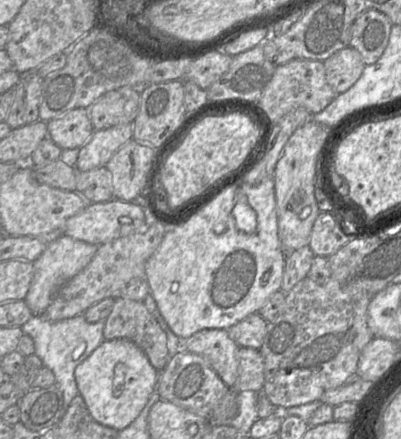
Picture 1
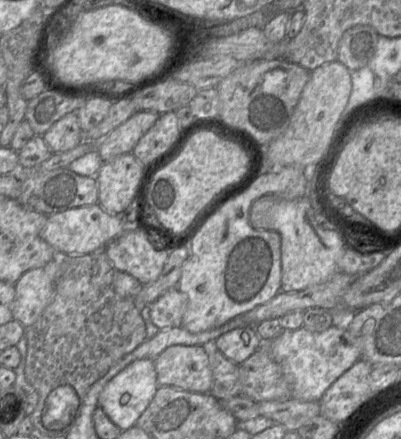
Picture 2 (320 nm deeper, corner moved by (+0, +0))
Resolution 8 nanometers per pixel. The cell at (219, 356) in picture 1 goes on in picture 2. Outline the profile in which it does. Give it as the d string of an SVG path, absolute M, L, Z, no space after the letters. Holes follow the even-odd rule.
M172 345L155 360L158 386L209 393L213 385L209 353L203 345Z

